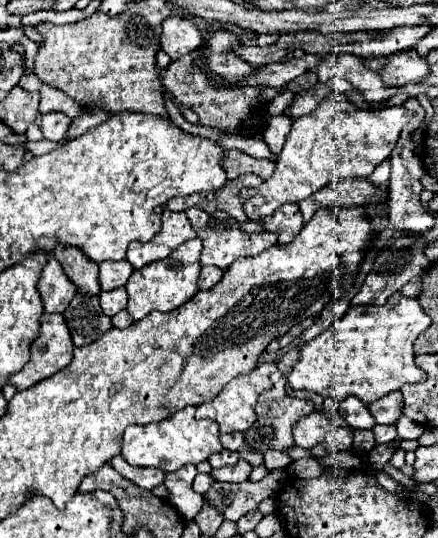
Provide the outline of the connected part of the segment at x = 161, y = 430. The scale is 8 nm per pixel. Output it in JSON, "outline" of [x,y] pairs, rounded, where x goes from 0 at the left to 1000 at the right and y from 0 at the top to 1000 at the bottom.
{"outline":[[[429,753],[402,768],[393,768],[384,779],[365,786],[342,790],[292,790],[283,801],[283,823],[279,823],[279,849],[297,864],[315,868],[361,868],[370,875],[402,875],[425,861],[457,861],[470,857],[479,842],[493,842],[507,835],[498,812],[498,790],[479,779],[447,779],[443,775],[447,757]]]}

